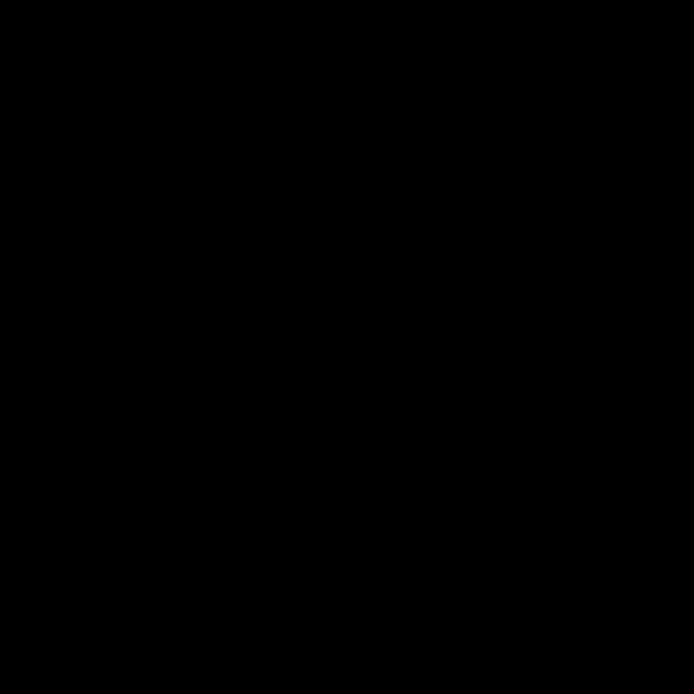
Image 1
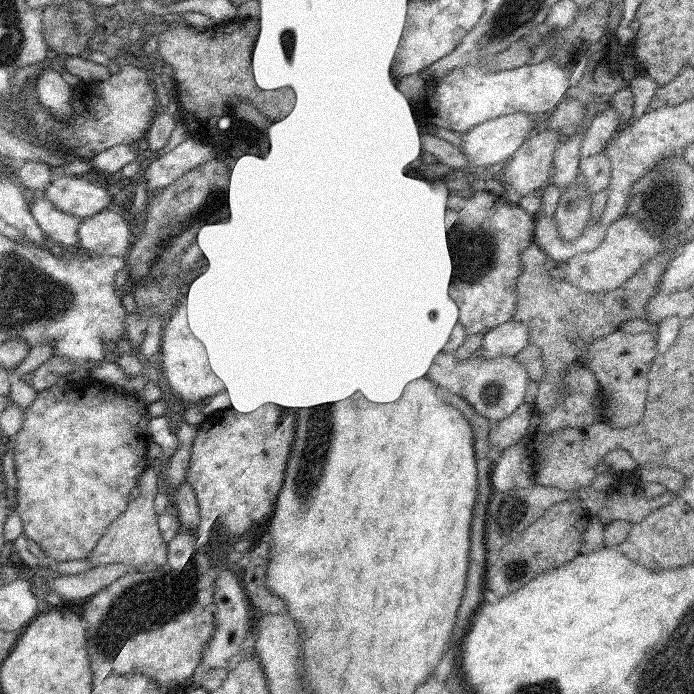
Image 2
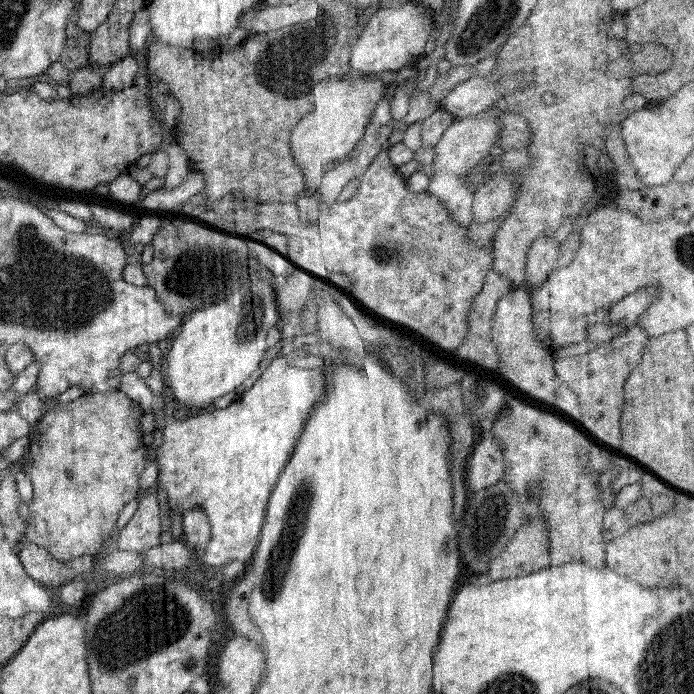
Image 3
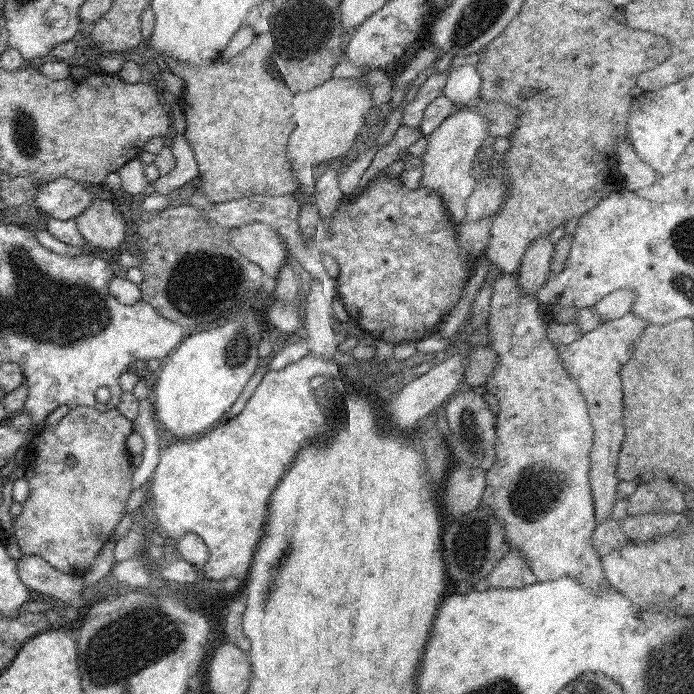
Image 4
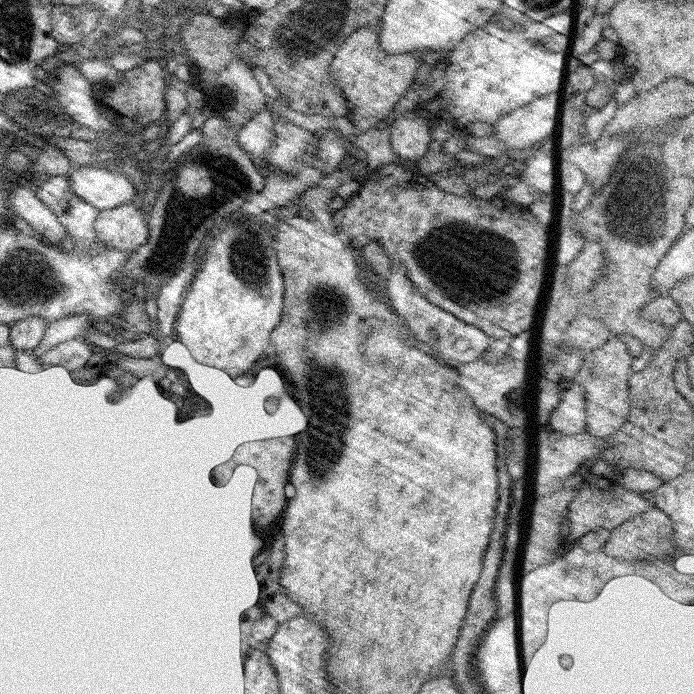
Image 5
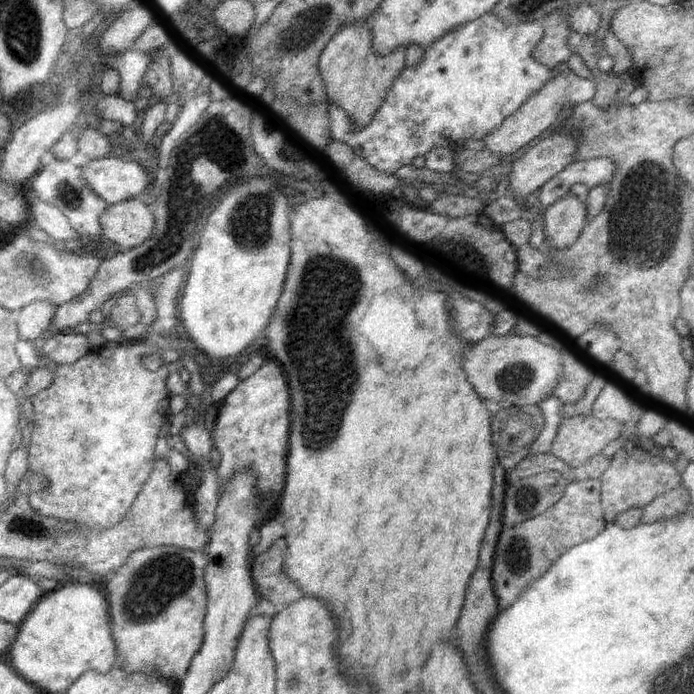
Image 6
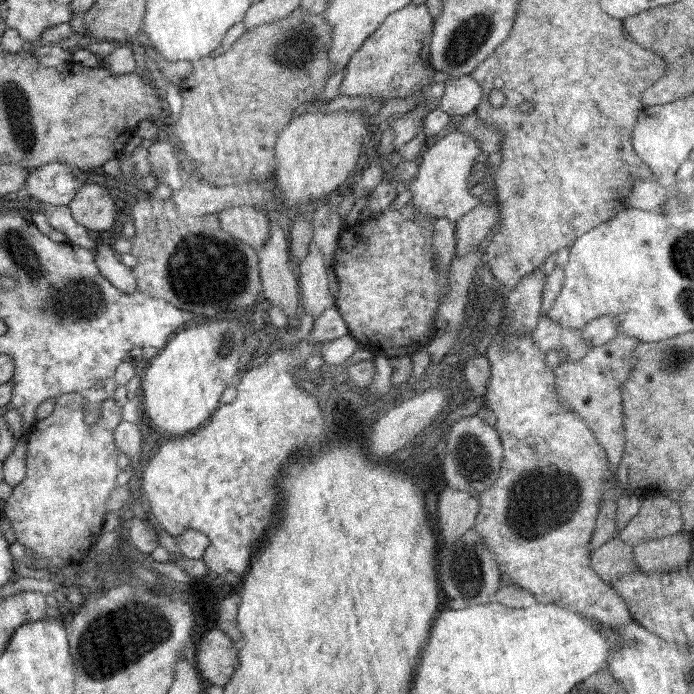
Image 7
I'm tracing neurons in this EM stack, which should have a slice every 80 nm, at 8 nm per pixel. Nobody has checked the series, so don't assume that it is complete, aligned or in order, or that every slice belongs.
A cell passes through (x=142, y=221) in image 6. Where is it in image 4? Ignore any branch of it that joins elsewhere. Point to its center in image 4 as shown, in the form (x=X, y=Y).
(x=100, y=223)

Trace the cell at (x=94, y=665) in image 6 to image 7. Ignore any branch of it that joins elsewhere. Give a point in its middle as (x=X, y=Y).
(x=34, y=677)

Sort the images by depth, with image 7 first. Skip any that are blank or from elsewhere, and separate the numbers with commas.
7, 4, 3, 2, 5, 6

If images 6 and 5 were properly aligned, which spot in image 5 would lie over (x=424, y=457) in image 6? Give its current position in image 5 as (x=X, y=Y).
(x=435, y=470)

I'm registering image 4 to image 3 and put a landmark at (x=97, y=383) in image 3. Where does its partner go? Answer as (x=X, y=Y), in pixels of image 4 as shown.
(x=94, y=396)

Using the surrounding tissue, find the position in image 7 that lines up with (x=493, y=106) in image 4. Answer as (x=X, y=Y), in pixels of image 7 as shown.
(x=496, y=120)

